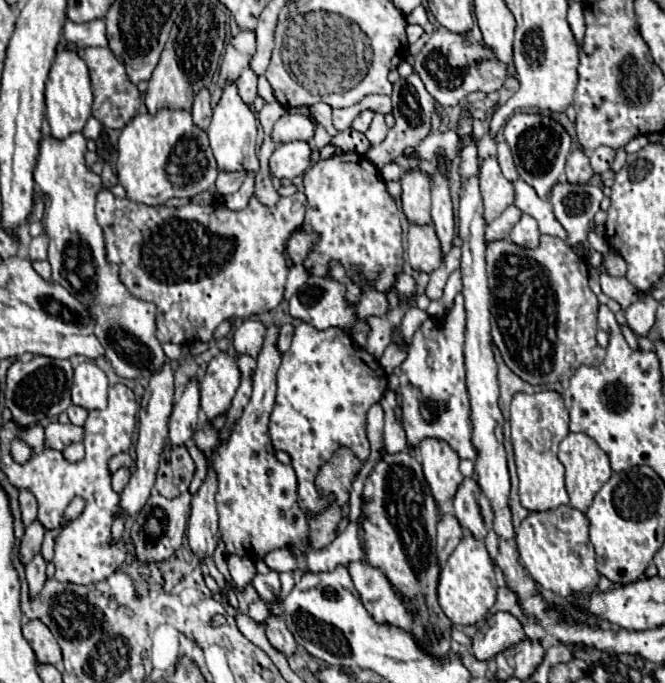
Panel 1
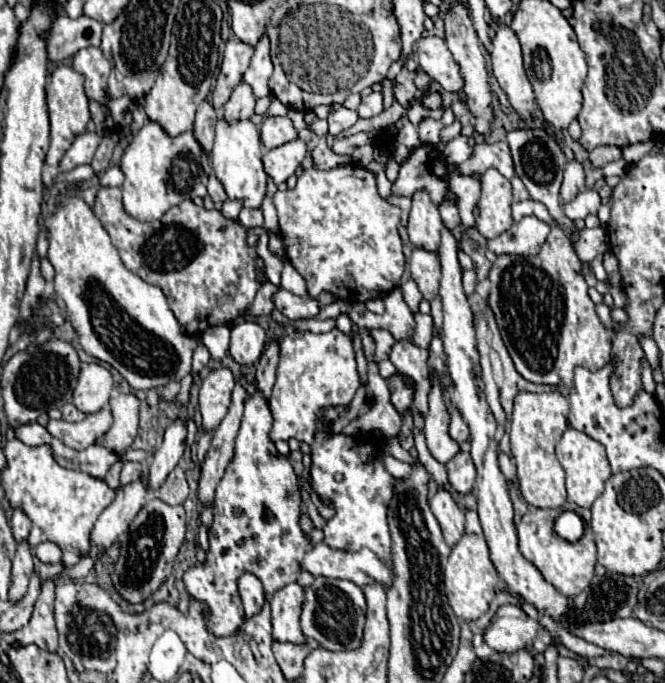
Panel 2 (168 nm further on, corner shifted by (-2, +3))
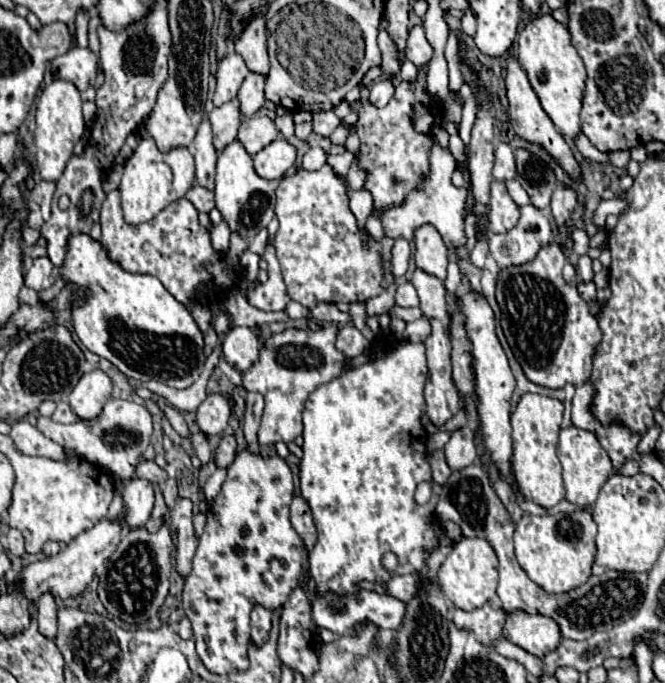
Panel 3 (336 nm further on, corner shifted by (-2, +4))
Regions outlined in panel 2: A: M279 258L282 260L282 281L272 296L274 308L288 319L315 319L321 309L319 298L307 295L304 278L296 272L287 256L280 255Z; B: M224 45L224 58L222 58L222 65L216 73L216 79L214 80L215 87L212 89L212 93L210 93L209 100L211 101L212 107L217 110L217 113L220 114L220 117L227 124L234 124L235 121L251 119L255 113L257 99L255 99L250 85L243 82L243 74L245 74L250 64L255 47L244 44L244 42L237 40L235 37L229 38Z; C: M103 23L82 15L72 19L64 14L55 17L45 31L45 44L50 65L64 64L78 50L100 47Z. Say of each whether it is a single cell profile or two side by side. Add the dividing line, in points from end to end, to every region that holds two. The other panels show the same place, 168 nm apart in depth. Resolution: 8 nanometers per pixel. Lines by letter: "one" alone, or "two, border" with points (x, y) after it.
A: two, border (278, 286), (297, 295), (307, 295)
B: two, border (242, 82), (231, 92), (221, 106), (220, 113)
C: one

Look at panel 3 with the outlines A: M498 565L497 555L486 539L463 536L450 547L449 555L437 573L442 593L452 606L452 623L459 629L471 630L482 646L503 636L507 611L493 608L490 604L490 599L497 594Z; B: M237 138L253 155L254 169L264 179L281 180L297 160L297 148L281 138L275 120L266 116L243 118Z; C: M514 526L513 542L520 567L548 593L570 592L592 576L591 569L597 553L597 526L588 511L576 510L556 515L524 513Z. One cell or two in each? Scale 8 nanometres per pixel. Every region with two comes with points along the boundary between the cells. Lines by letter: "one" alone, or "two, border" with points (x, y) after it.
A: two, border (489, 603), (469, 611), (455, 607), (452, 608)
B: two, border (280, 138), (276, 138), (253, 156)
C: one

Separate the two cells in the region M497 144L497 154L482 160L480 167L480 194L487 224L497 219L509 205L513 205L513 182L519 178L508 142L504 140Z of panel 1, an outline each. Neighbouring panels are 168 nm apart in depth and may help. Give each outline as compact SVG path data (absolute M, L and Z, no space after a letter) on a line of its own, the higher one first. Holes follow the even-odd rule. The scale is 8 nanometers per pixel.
M500 141L497 143L497 162L500 165L500 170L504 174L505 179L515 182L519 178L518 171L514 163L511 149L508 146L508 142Z
M497 154L488 156L481 162L480 194L484 204L483 217L487 224L492 223L514 203L513 182L505 179L497 162Z

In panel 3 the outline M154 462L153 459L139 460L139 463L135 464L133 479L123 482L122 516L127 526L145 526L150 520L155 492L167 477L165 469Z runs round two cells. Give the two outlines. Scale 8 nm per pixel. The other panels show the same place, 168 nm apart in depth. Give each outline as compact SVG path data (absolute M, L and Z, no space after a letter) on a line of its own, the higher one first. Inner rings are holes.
M153 459L139 460L139 463L135 464L133 478L135 478L135 480L147 480L147 482L152 482L158 486L163 484L167 477L165 469L158 467L154 462Z
M147 480L123 482L122 497L124 522L130 527L145 526L150 520L155 502L155 492L159 486Z

